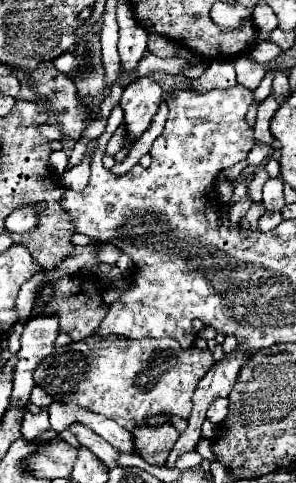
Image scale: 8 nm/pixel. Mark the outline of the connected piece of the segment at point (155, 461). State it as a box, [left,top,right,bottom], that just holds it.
[131,423,173,467]

